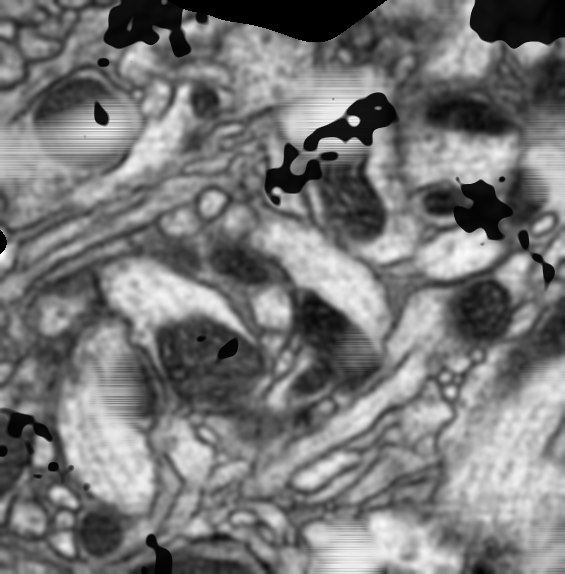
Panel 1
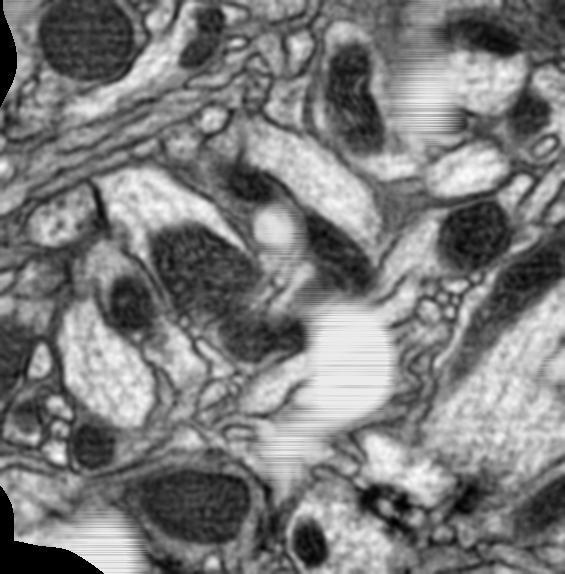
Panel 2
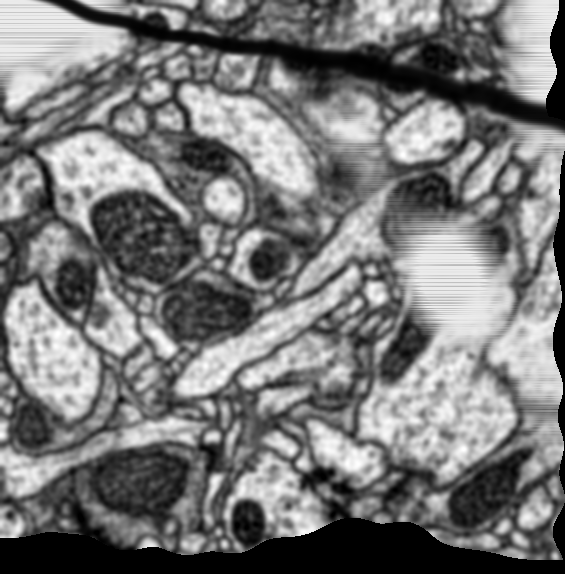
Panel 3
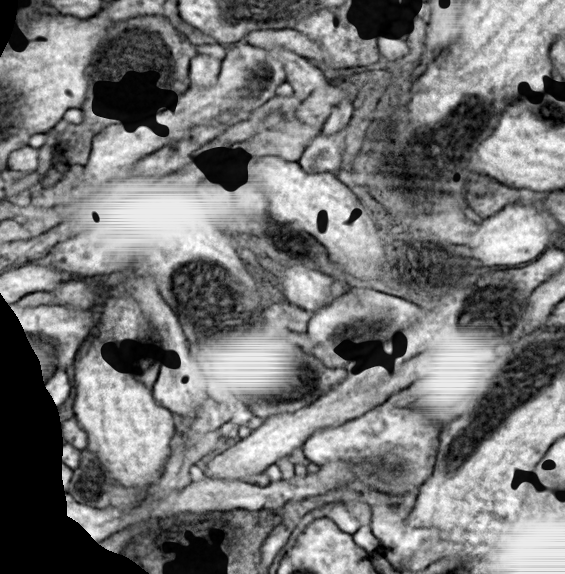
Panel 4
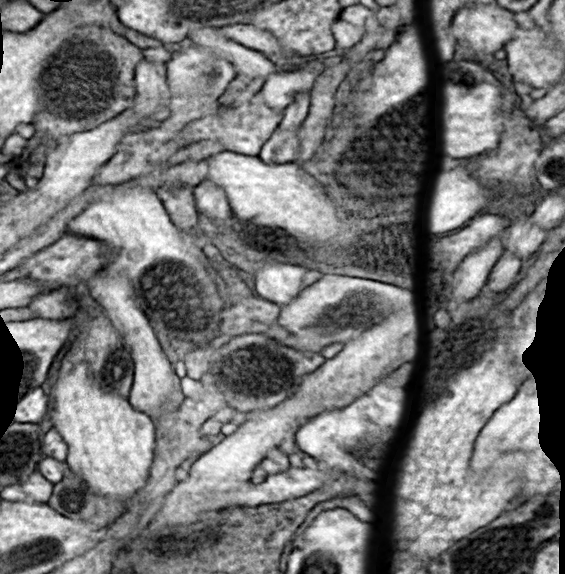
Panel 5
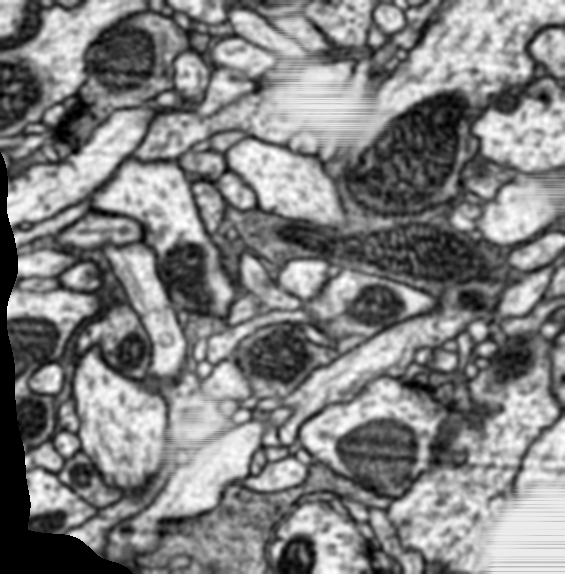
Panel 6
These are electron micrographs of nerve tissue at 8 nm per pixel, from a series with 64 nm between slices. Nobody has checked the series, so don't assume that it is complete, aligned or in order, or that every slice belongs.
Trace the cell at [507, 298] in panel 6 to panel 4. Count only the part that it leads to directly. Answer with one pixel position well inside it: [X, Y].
[543, 299]

